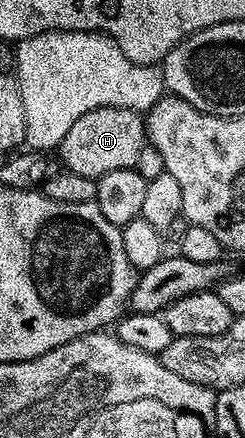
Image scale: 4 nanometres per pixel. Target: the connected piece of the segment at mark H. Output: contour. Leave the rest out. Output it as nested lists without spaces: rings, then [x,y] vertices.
[[[98,107],[94,111],[86,111],[86,115],[66,131],[58,156],[64,160],[65,170],[98,179],[110,171],[134,169],[145,143],[146,121],[141,114],[122,107]]]

